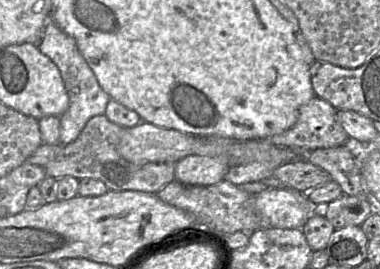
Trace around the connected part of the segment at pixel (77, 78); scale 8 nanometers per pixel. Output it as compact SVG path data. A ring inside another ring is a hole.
M52 20L47 22L43 35L36 44L38 49L58 67L69 97L68 109L60 118L60 144L67 145L77 139L86 123L94 116L105 113L110 96L101 88L97 78L78 50L73 37L61 30Z

